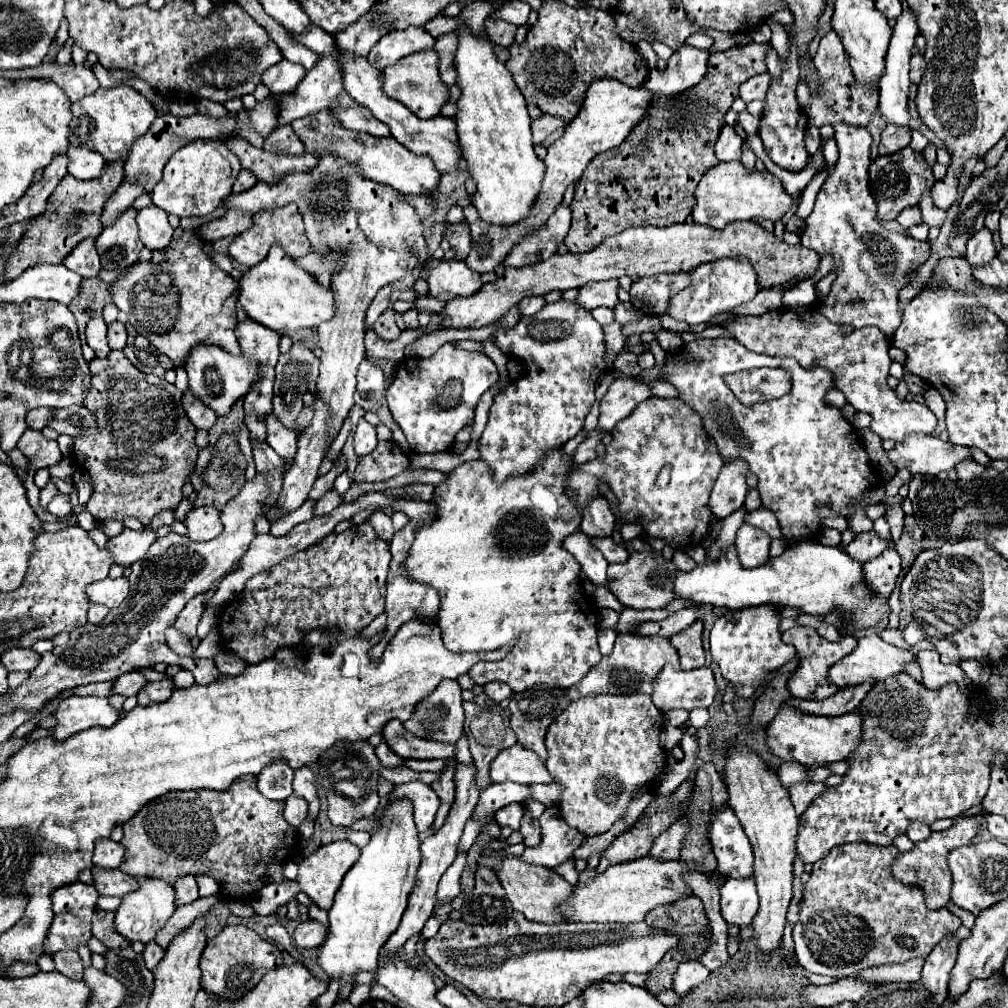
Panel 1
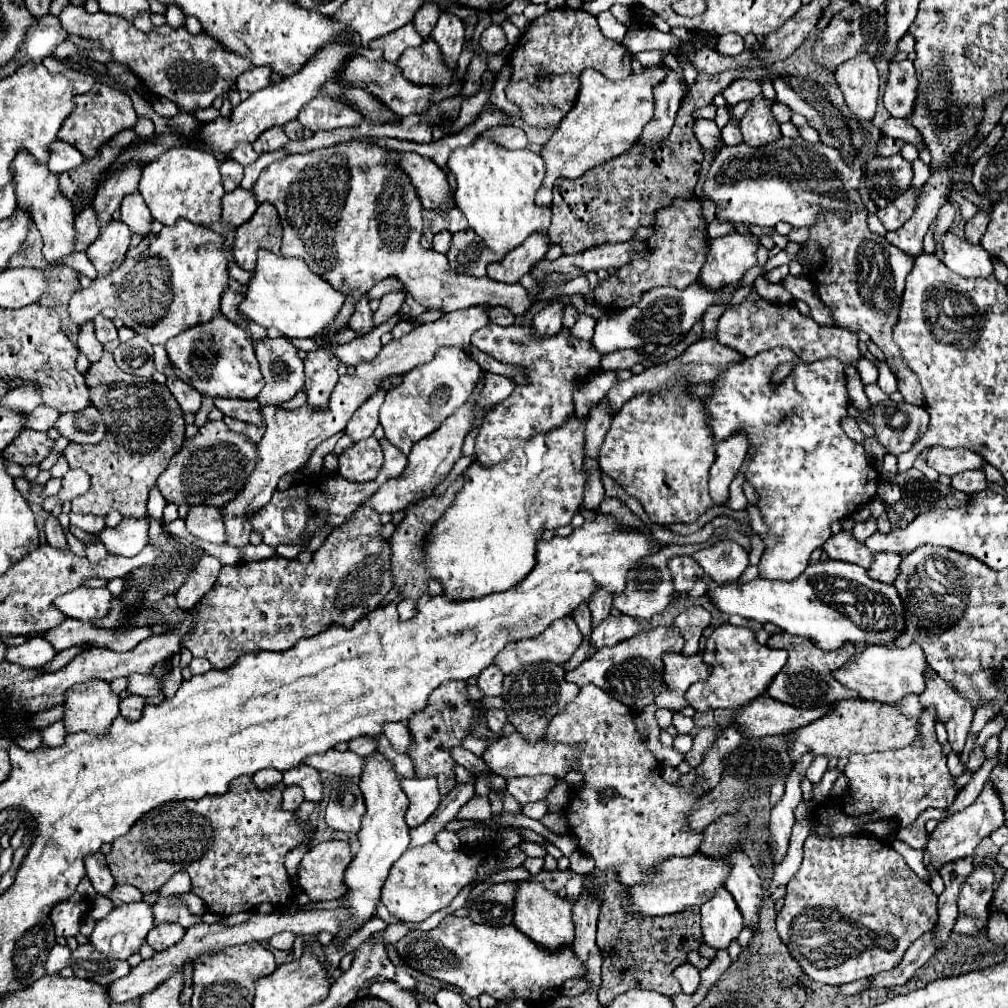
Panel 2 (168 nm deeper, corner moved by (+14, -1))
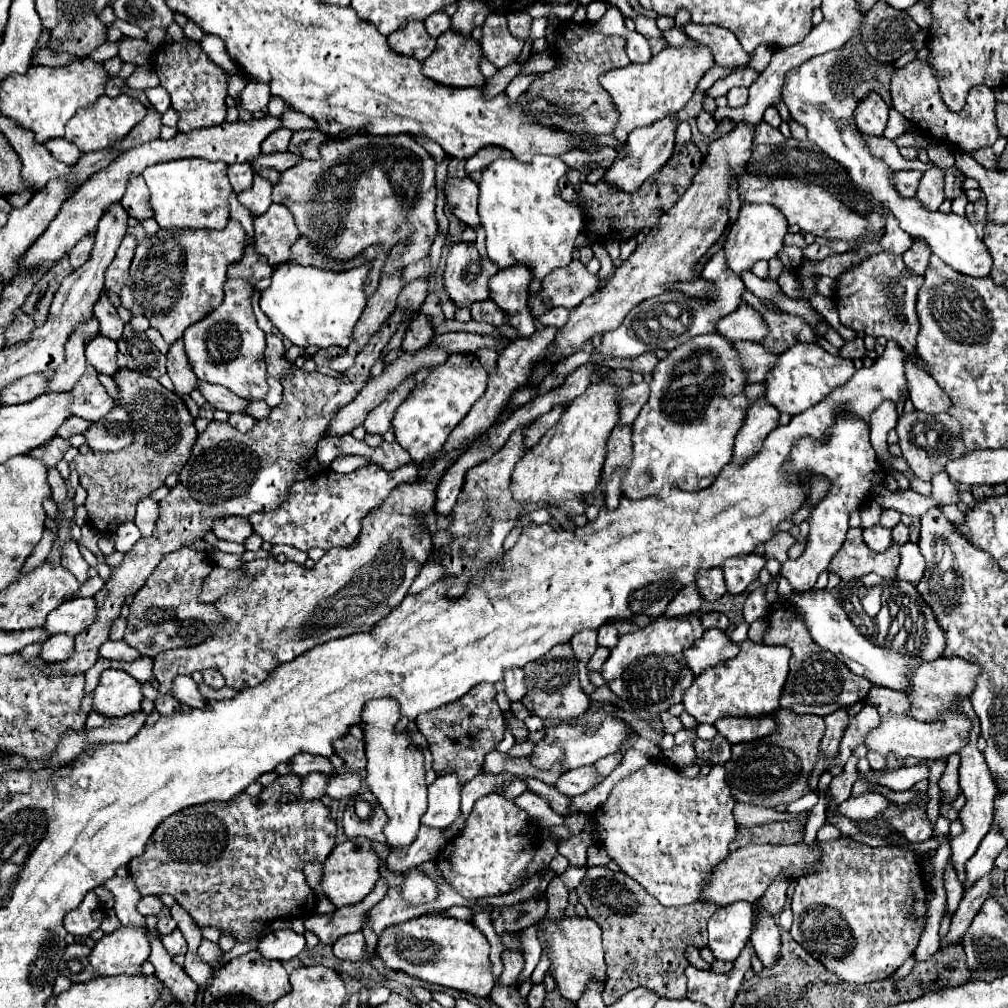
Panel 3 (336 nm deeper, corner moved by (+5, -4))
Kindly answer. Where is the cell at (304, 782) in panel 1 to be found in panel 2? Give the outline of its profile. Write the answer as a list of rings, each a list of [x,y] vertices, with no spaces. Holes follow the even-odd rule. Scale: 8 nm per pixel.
[[[300,766],[290,772],[284,772],[284,784],[286,786],[300,786],[304,790],[304,798],[310,802],[320,802],[322,798],[322,782],[320,774],[312,766]]]

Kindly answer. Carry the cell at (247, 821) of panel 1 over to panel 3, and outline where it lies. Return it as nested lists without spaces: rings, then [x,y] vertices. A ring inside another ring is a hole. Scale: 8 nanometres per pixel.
[[[283,775],[283,777],[277,777],[269,787],[265,787],[255,799],[249,797],[247,793],[243,793],[243,795],[235,795],[235,799],[229,799],[227,803],[205,803],[203,807],[187,807],[187,809],[167,817],[155,829],[155,835],[151,837],[151,843],[147,843],[147,847],[145,847],[145,853],[135,857],[129,863],[129,869],[131,869],[129,875],[137,883],[137,889],[143,895],[161,895],[161,893],[173,895],[175,901],[193,917],[193,921],[199,927],[217,927],[221,933],[233,935],[235,941],[249,941],[249,939],[253,939],[255,937],[255,931],[253,931],[253,923],[255,921],[269,923],[269,921],[275,921],[275,919],[297,919],[297,917],[313,915],[315,913],[315,903],[313,903],[315,901],[315,893],[313,893],[313,889],[305,881],[303,867],[307,863],[323,863],[329,857],[329,853],[335,847],[337,825],[335,825],[335,819],[329,813],[329,807],[325,807],[319,799],[311,801],[311,803],[303,803],[303,799],[299,799],[299,783],[301,783],[301,777],[297,777],[297,775]],[[283,793],[293,793],[293,795],[297,795],[297,799],[289,801],[289,803],[279,803],[279,797]]]

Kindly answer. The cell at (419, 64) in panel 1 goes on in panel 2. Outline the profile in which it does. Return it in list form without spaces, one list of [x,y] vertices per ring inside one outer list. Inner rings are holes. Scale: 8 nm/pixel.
[[[432,38],[424,40],[424,44],[418,48],[406,48],[396,66],[402,70],[406,80],[434,88],[434,94],[430,98],[432,104],[438,104],[460,92],[460,82],[454,80],[454,70],[446,68]]]

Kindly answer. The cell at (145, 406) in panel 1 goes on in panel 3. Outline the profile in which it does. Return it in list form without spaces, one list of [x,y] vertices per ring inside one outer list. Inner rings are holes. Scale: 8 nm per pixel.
[[[121,369],[115,375],[119,387],[119,403],[127,407],[135,429],[135,443],[119,453],[95,453],[77,455],[77,473],[81,485],[87,489],[85,507],[95,531],[113,535],[119,525],[135,519],[135,505],[155,489],[165,485],[167,475],[179,473],[191,455],[191,447],[197,439],[193,417],[187,411],[181,397],[167,391],[159,381],[149,375]]]

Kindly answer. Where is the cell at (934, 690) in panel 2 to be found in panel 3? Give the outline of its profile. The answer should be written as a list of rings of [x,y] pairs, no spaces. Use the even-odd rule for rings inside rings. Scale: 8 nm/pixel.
[[[961,699],[959,707],[955,707],[955,711],[963,711],[967,713],[973,721],[975,721],[975,727],[971,731],[971,741],[969,745],[959,753],[961,755],[961,767],[959,767],[959,789],[961,793],[967,797],[967,803],[965,807],[959,811],[959,821],[963,823],[963,831],[951,839],[951,861],[953,861],[953,867],[957,871],[957,877],[963,885],[963,879],[965,879],[965,863],[975,855],[981,839],[985,837],[985,833],[989,831],[991,827],[991,815],[993,815],[993,799],[997,795],[997,787],[995,787],[995,781],[991,777],[991,771],[983,759],[983,753],[975,747],[977,743],[977,737],[979,737],[979,721],[977,721],[977,715],[973,713],[973,707],[971,707],[971,701],[969,699]]]

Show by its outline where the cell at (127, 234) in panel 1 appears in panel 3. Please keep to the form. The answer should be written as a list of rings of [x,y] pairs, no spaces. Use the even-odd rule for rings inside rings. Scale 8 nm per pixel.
[[[125,235],[119,249],[117,249],[117,255],[115,259],[111,261],[107,273],[105,273],[105,287],[107,291],[113,291],[119,295],[119,291],[123,289],[123,283],[127,279],[127,273],[129,273],[129,267],[131,267],[131,261],[133,261],[133,253],[135,253],[135,247],[137,247],[137,241],[133,235]]]

